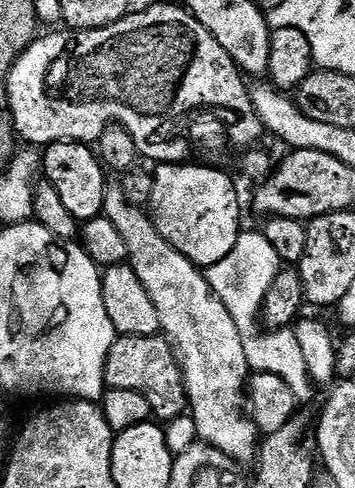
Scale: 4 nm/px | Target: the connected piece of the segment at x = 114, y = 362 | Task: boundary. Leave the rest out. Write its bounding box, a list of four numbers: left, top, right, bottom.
[104,336,188,419]

